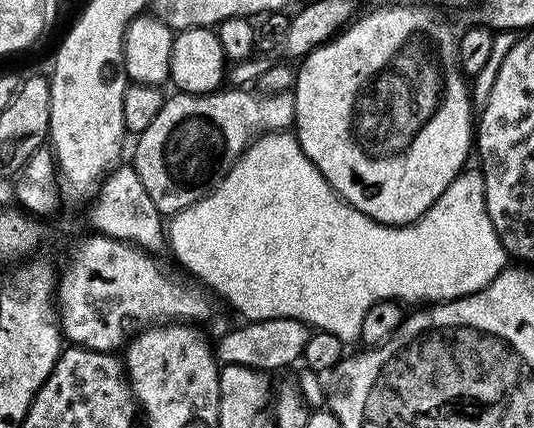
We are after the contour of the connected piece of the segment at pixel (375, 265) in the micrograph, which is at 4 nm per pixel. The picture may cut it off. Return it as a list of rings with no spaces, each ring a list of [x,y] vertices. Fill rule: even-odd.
[[[275,131],[261,134],[250,142],[242,153],[242,158],[226,172],[226,177],[204,199],[200,199],[192,207],[173,214],[168,221],[168,249],[174,252],[174,257],[187,269],[187,274],[193,275],[207,290],[213,291],[219,298],[223,297],[236,312],[239,318],[246,321],[263,321],[264,319],[296,319],[310,326],[311,330],[319,333],[336,335],[344,343],[357,342],[360,338],[360,327],[364,327],[364,315],[376,303],[381,301],[426,301],[422,303],[441,303],[454,301],[458,297],[469,297],[471,293],[480,291],[485,285],[491,285],[498,278],[499,273],[508,265],[508,254],[496,235],[496,227],[492,227],[492,219],[486,210],[486,188],[481,172],[470,167],[458,174],[456,179],[428,207],[423,217],[408,225],[379,225],[378,222],[354,209],[347,201],[343,201],[334,188],[320,175],[320,171],[304,155],[295,134],[290,131]]]

